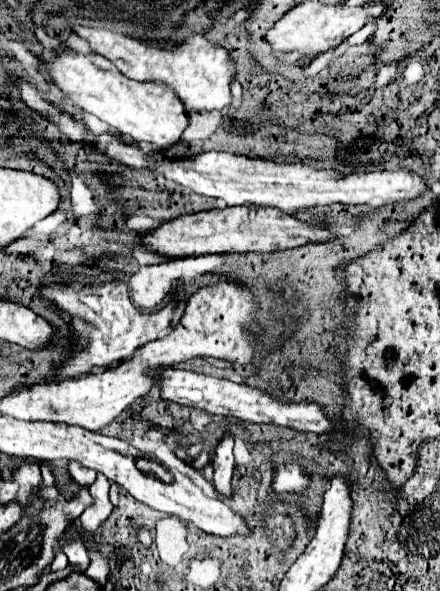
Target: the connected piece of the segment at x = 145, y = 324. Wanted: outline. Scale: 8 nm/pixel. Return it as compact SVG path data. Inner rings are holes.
M109 281L101 287L81 287L79 291L65 285L51 285L43 287L41 295L73 317L71 329L77 339L73 345L73 355L57 369L59 375L91 373L95 369L105 369L107 365L129 359L143 343L155 341L171 329L171 319L177 305L169 303L157 313L141 313L137 307L133 307L127 295L127 283L121 281ZM93 325L97 331L93 331Z

